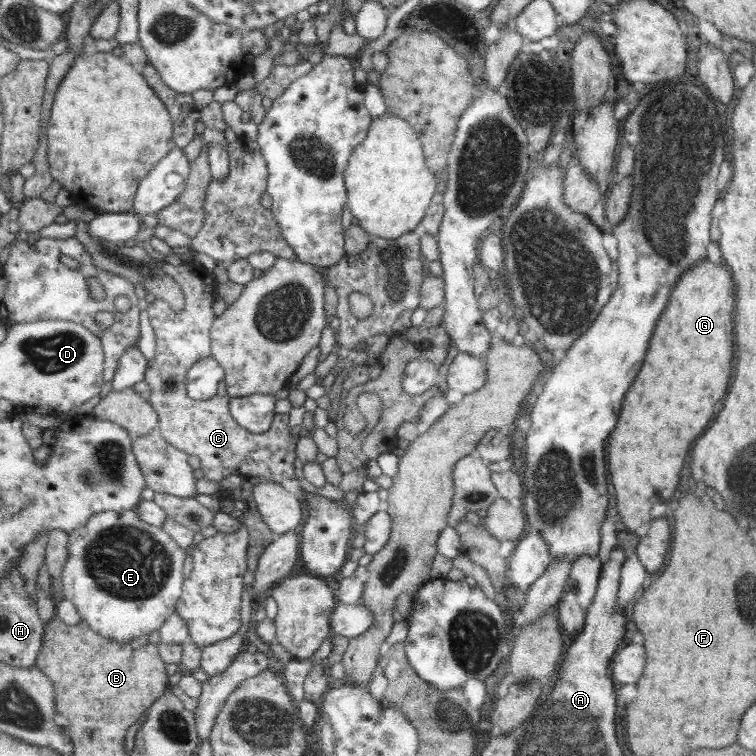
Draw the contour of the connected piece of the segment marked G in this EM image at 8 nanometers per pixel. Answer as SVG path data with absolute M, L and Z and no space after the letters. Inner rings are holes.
M700 260L698 264L690 265L673 284L672 290L665 309L660 315L660 320L656 322L656 328L654 328L654 334L650 338L650 346L648 346L648 352L646 352L646 358L644 358L644 364L636 376L636 380L632 382L630 390L626 392L624 396L624 402L622 402L622 408L620 408L620 418L618 418L618 424L614 428L614 432L610 434L608 438L608 472L610 472L610 478L612 478L612 486L614 486L614 492L616 492L616 498L618 498L618 504L616 508L618 514L624 526L631 533L642 533L644 528L652 521L652 506L660 500L668 500L672 498L674 490L678 488L678 480L680 480L680 472L684 468L684 458L688 456L690 452L690 442L696 440L696 436L700 436L704 432L704 428L708 426L708 422L712 420L712 416L716 414L716 402L720 402L724 396L726 396L726 390L728 390L728 382L730 382L730 372L732 372L732 354L734 354L734 324L732 324L732 314L734 314L734 284L732 284L732 278L730 278L730 272L710 260Z

